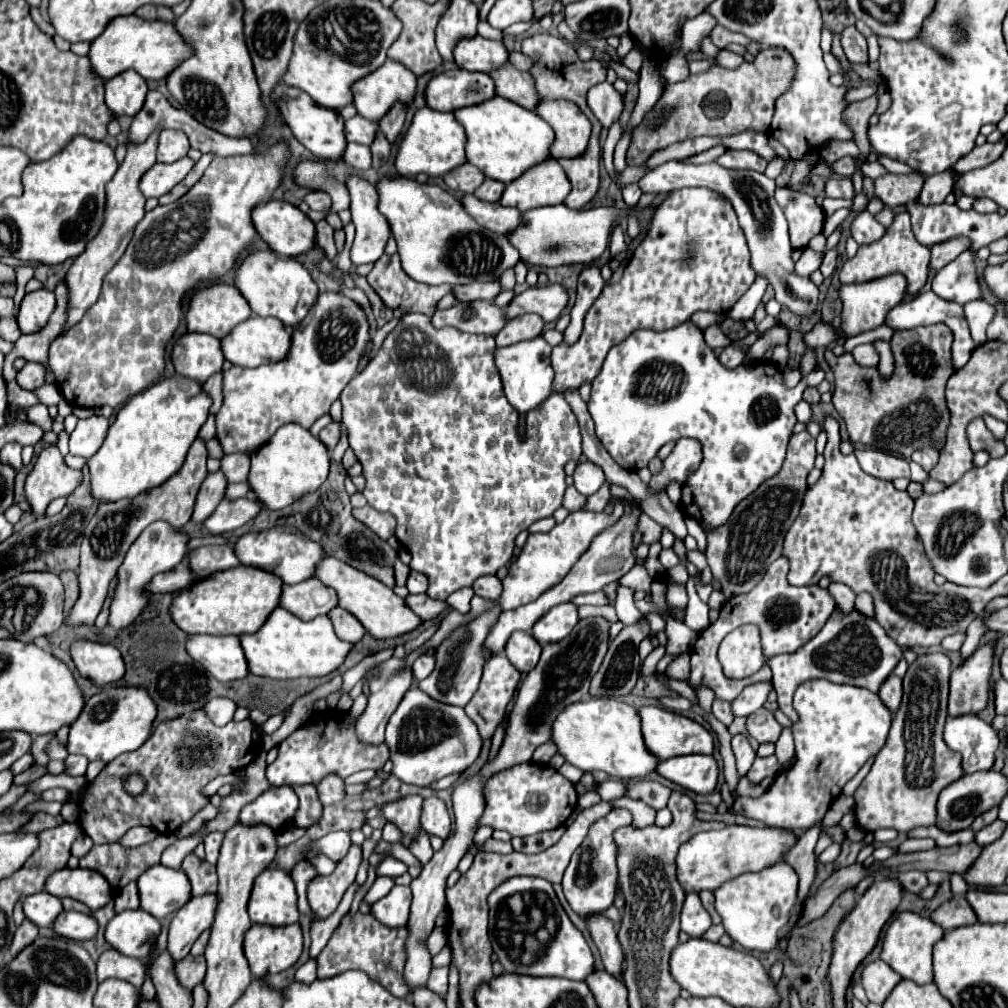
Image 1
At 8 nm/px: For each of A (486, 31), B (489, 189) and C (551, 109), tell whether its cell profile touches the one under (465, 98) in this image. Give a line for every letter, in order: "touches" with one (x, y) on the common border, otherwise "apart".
A: apart
B: apart
C: apart

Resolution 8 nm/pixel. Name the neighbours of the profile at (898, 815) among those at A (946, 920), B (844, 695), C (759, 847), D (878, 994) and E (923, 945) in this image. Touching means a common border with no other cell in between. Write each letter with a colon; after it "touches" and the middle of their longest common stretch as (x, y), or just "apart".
A: apart
B: touches (887, 735)
C: apart
D: apart
E: apart

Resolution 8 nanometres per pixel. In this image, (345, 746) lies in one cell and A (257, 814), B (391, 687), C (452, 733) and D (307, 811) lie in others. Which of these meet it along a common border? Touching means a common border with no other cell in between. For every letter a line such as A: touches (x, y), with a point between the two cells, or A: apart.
A: touches (281, 785)
B: touches (360, 738)
C: touches (389, 749)
D: touches (304, 784)

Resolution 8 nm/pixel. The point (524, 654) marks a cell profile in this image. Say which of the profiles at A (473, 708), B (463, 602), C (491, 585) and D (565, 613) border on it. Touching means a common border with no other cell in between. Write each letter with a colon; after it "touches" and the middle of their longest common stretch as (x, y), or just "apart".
A: touches (511, 663)
B: apart
C: apart
D: touches (535, 639)

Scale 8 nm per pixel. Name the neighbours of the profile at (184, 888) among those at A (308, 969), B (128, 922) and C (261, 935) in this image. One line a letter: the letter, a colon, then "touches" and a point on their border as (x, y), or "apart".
A: apart
B: touches (150, 914)
C: apart

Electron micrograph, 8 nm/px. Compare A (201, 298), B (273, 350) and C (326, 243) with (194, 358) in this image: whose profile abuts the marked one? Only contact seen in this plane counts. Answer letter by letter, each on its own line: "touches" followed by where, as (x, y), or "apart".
A: touches (205, 333)
B: touches (221, 349)
C: apart

